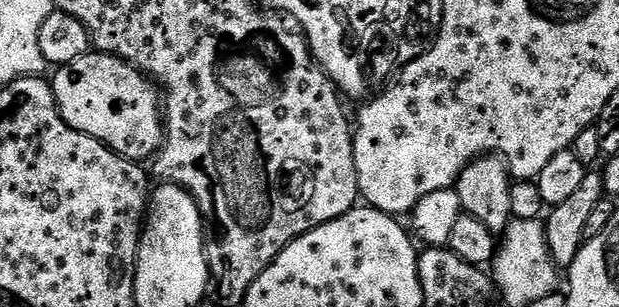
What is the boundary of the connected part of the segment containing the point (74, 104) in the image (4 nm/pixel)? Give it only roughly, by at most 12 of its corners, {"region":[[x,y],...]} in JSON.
{"region":[[90,51],[54,73],[75,131],[148,162],[163,97],[140,69]]}

